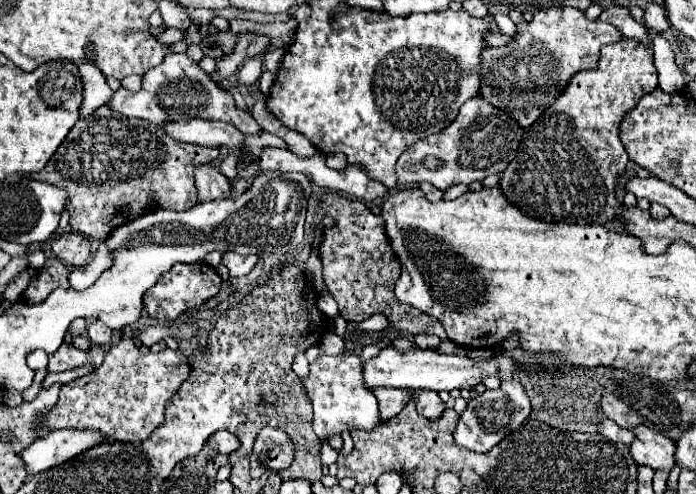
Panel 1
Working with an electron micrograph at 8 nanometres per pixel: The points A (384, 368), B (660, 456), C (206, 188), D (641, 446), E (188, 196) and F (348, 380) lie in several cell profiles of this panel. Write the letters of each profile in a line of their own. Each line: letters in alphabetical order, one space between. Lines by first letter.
A
B D
C
E
F

